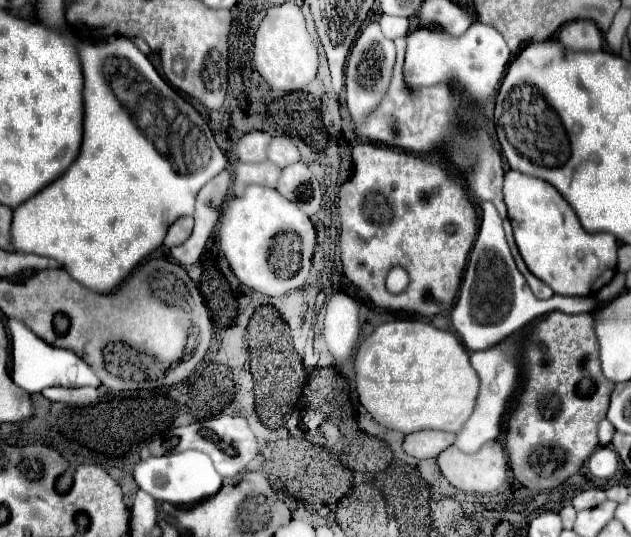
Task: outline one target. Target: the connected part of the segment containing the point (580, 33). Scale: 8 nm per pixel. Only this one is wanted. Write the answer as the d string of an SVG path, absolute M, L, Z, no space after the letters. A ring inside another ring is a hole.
M574 20L568 22L560 34L560 42L570 50L600 50L604 42L604 34L592 20Z

